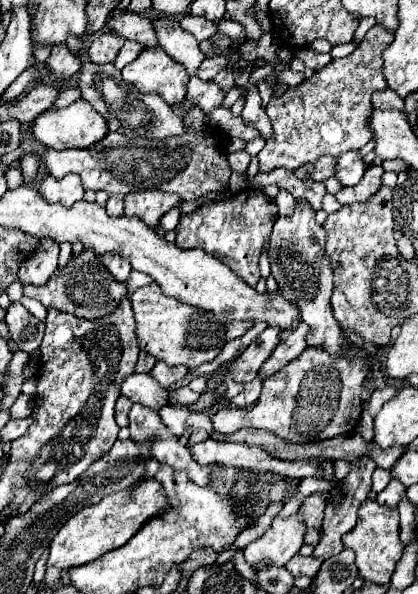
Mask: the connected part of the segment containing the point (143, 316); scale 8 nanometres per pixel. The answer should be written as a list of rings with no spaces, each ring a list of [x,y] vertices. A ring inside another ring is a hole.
[[[156,283],[134,291],[132,309],[136,317],[136,335],[140,341],[140,349],[164,361],[166,365],[186,365],[190,369],[196,369],[204,363],[214,361],[224,347],[224,335],[226,335],[224,325],[204,321],[202,319],[204,311],[180,303],[176,297],[164,295]]]

